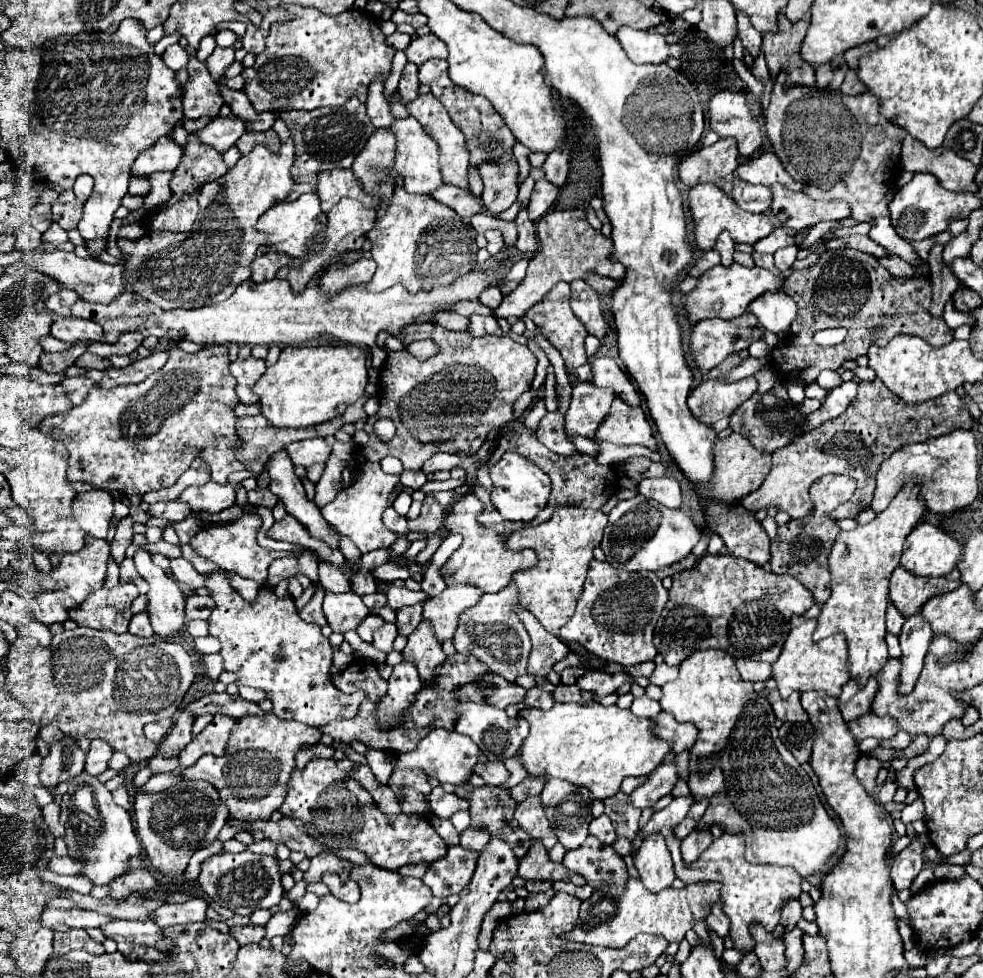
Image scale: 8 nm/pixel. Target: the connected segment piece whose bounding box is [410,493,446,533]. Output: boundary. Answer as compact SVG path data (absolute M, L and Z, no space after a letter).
M426 493L422 503L422 513L416 521L410 521L410 531L438 531L442 529L442 521L446 521L446 509L434 499L432 493Z

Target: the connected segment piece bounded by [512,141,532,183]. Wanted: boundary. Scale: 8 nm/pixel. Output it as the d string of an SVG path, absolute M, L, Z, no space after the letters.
M516 141L514 149L512 149L512 155L516 157L518 167L520 167L520 177L518 177L518 183L522 183L522 181L526 179L528 171L530 171L530 161L528 161L528 155L530 155L530 153L532 153L532 151L530 151L528 147L524 147L520 141Z

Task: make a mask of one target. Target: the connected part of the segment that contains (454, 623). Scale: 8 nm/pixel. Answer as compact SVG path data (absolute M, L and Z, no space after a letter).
M448 585L424 605L424 619L434 621L434 631L440 641L452 639L458 627L458 617L474 607L482 595L482 589L476 585Z

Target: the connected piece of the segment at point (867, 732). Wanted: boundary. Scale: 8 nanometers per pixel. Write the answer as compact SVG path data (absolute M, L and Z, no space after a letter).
M866 713L864 717L860 717L858 721L850 721L848 723L850 731L854 737L858 737L858 741L866 739L866 737L876 737L876 739L892 739L898 731L898 723L896 719L884 715L878 717L876 713Z

